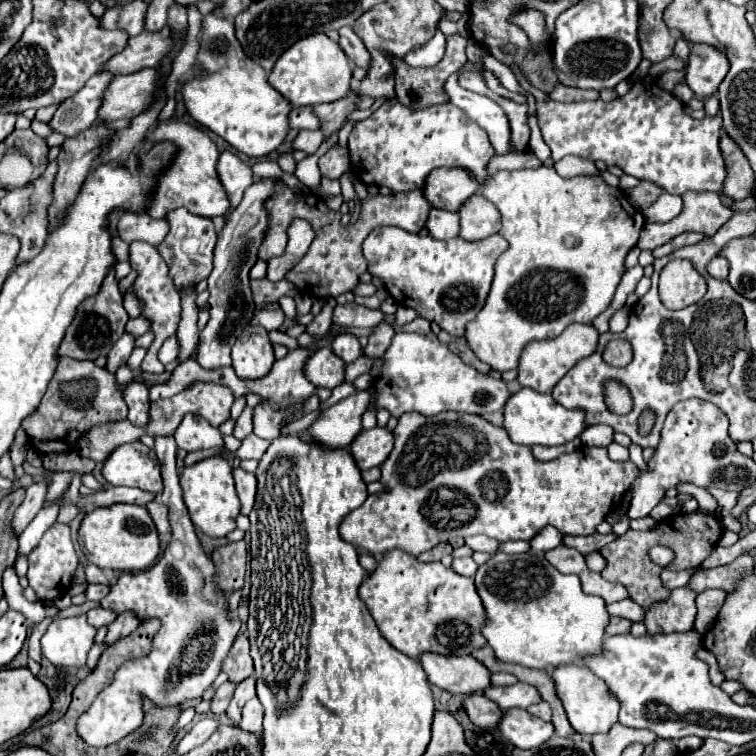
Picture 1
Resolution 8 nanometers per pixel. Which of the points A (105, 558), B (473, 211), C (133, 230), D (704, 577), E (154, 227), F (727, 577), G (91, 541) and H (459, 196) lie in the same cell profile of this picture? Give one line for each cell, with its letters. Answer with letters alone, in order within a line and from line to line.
A G
B
C E
D F
H

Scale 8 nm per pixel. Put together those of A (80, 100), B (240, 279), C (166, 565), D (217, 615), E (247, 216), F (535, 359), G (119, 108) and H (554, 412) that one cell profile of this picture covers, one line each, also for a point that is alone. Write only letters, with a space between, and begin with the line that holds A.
A
B E
C D
F
G
H

